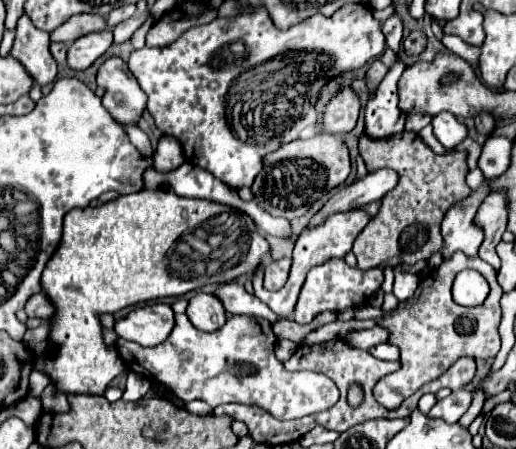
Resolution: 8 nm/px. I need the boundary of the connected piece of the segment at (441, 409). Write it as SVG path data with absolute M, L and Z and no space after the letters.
M468 389L450 393L446 399L438 401L430 409L430 415L432 417L438 417L438 419L444 419L446 423L456 423L466 413L466 409L470 407L472 395L474 395L474 391L468 391Z

